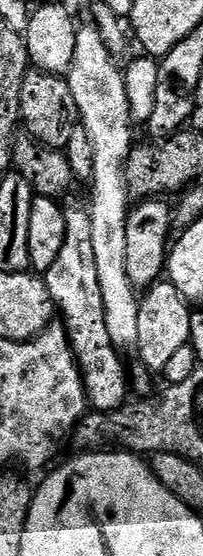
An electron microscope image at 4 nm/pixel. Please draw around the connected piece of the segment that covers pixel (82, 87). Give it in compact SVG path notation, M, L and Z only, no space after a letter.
M85 26L78 27L77 41L75 42L75 58L71 62L69 71L67 73L67 79L71 86L71 94L75 97L75 106L77 107L77 115L79 117L80 127L87 130L87 134L91 138L91 146L93 147L93 157L95 158L95 166L93 167L93 178L91 181L91 187L93 187L93 204L88 205L89 214L91 216L91 242L95 245L95 267L99 269L99 290L103 290L103 310L105 311L105 317L107 318L107 334L111 334L111 342L114 348L118 350L136 349L139 342L139 292L138 289L133 287L131 278L127 278L127 226L125 225L126 218L129 217L129 210L131 207L131 201L129 198L129 192L125 189L125 159L129 156L130 149L133 148L135 143L135 137L129 127L131 127L131 121L129 118L129 103L127 102L127 86L125 85L125 74L122 65L116 64L114 53L110 52L107 45L105 45L105 39L102 38L101 33L97 31L96 27Z

